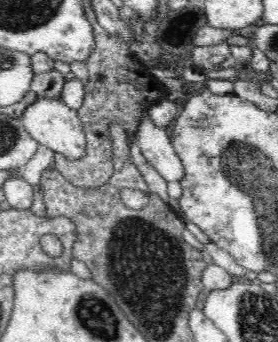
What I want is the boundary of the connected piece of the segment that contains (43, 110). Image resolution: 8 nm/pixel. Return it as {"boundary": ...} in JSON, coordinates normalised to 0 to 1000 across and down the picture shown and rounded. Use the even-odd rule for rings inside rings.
{"boundary":[[[133,281],[119,298],[104,298],[83,316],[72,354],[140,421],[173,430],[191,444],[219,444],[259,468],[277,468],[273,462],[302,447],[299,383],[277,330],[212,287]]]}

